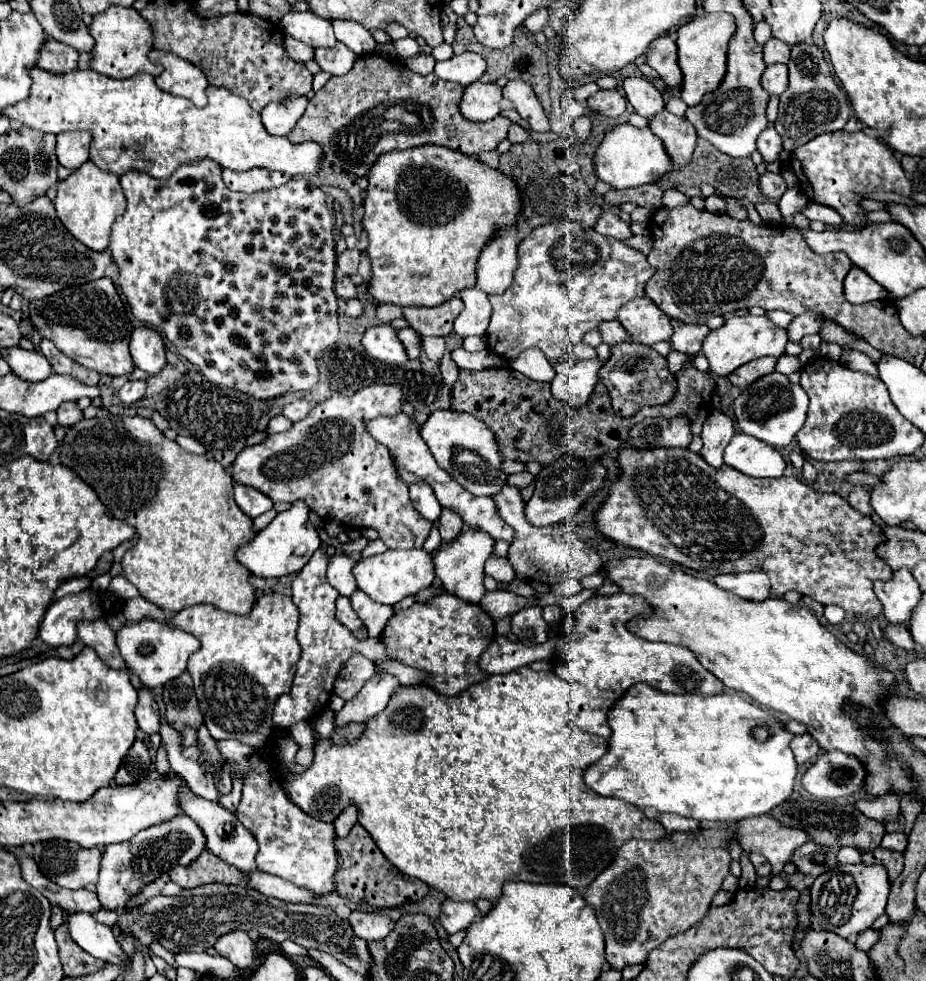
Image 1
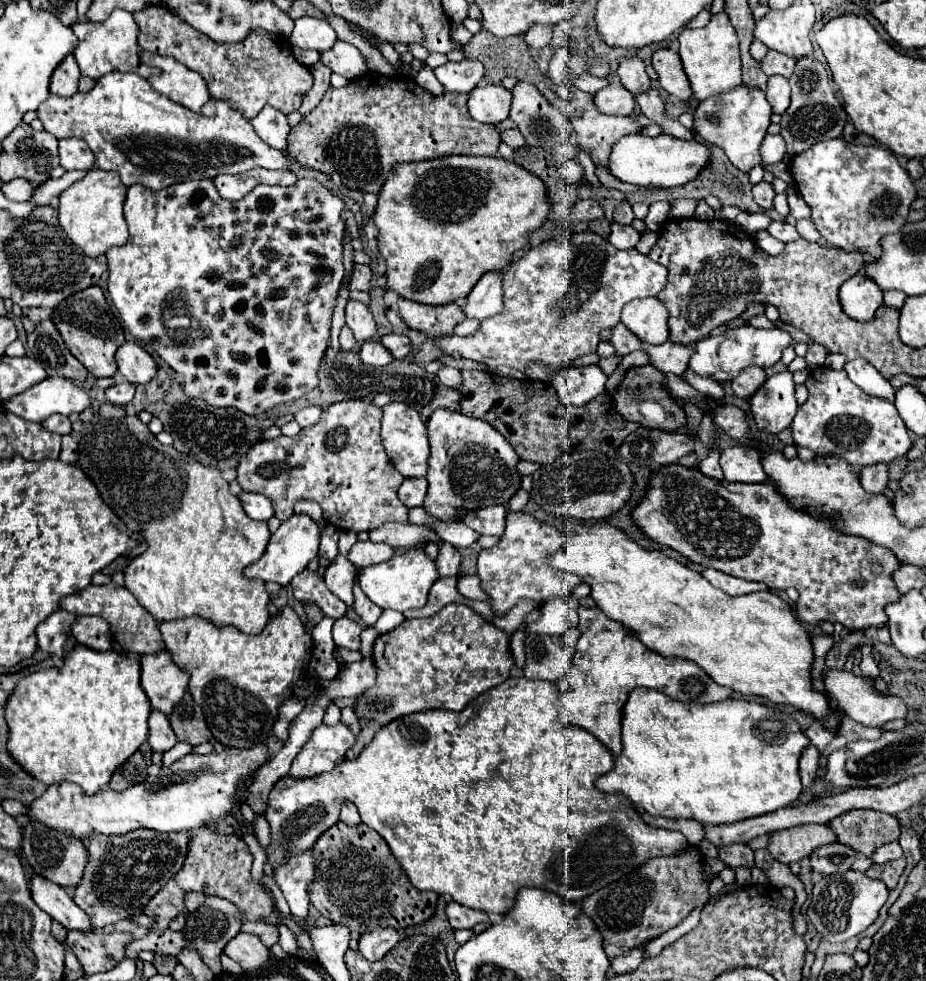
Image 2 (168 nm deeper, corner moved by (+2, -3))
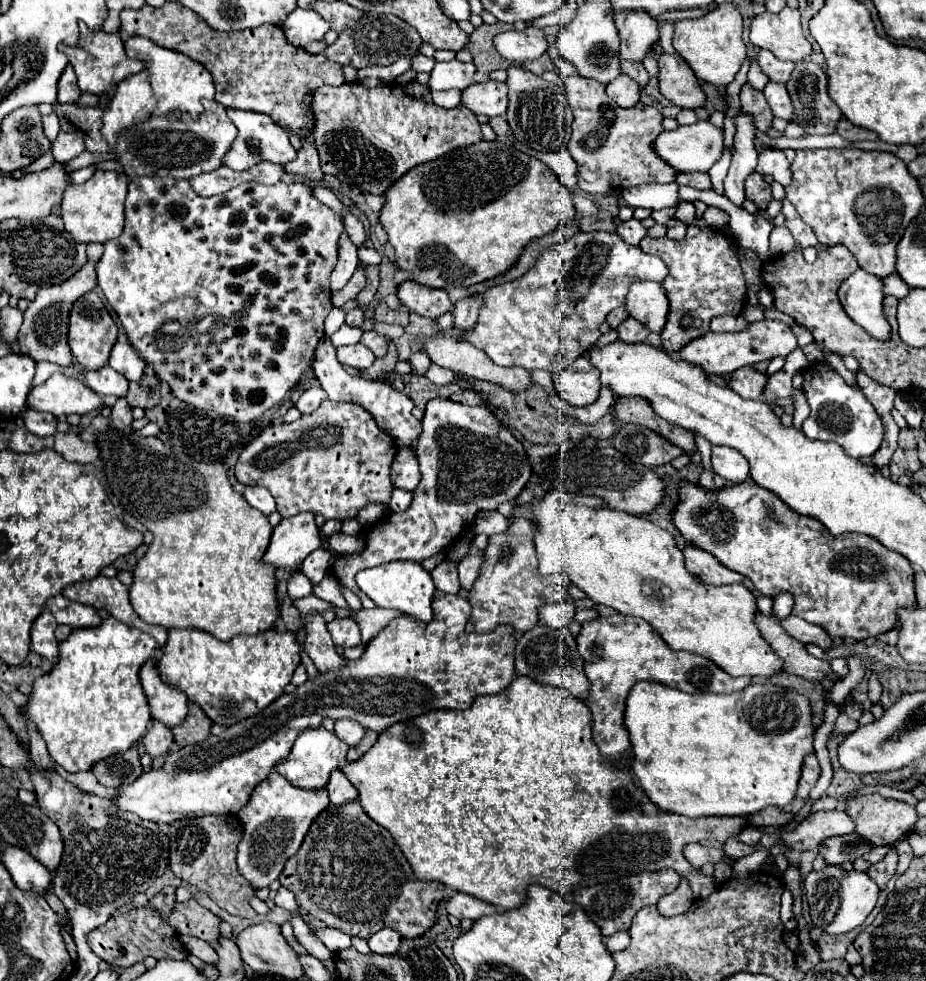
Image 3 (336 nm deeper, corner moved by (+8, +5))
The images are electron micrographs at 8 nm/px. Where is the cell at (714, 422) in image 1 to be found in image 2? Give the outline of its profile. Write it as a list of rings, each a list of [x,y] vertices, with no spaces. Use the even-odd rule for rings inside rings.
[[[716,448],[710,450],[710,454],[700,462],[698,470],[708,476],[708,478],[714,478],[714,480],[722,480],[722,470],[720,470],[720,464],[718,464],[718,458],[720,458],[720,452]]]

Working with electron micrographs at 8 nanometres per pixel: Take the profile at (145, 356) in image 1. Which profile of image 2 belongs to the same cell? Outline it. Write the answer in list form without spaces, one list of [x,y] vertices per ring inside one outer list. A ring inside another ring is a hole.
[[[126,342],[118,348],[116,364],[118,364],[118,372],[136,386],[150,382],[158,372],[154,358],[136,342]]]

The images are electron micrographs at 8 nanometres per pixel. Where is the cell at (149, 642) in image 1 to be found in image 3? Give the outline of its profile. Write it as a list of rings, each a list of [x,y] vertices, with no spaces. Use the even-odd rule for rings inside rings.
[[[148,660],[140,668],[140,682],[148,698],[152,718],[164,722],[170,728],[186,718],[186,694],[160,678],[156,662]]]

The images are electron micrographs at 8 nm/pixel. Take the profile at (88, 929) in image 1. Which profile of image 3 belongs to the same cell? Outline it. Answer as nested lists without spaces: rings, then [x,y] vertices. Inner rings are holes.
[[[6,846],[2,850],[2,862],[20,890],[40,896],[50,890],[50,872],[44,870],[44,866],[40,866],[40,862],[36,862],[30,854],[24,854],[24,850],[16,850],[16,846]]]

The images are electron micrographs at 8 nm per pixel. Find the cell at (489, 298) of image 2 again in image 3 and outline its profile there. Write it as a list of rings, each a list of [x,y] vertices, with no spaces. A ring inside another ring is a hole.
[[[470,294],[462,300],[458,300],[454,304],[454,318],[456,318],[456,328],[462,328],[462,330],[470,330],[474,324],[476,324],[476,318],[478,318],[478,310],[480,306],[484,304],[482,296],[480,294]]]

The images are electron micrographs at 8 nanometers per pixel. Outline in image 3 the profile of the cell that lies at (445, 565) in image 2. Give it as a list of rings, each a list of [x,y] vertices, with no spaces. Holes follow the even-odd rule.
[[[444,558],[430,574],[436,584],[436,590],[440,594],[458,594],[460,592],[460,582],[458,582],[458,572],[456,572],[456,562],[452,558]]]

